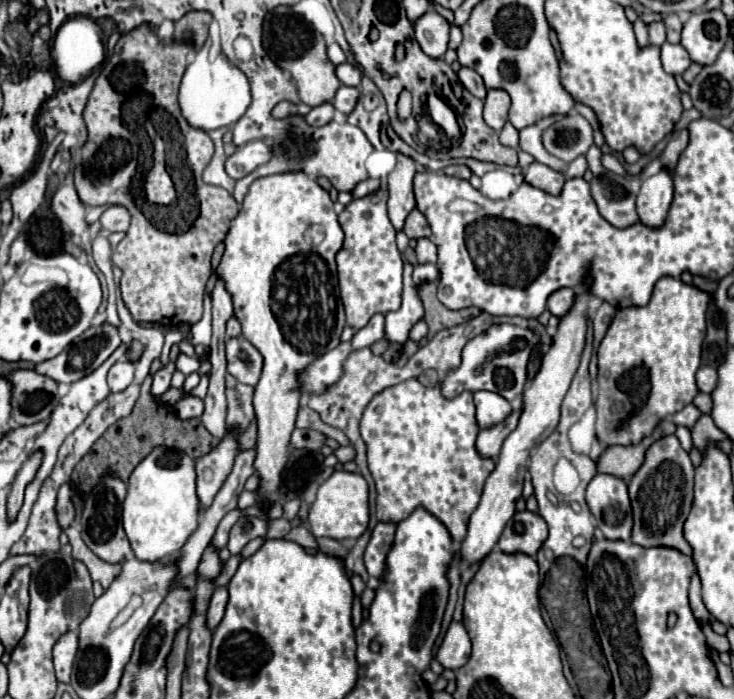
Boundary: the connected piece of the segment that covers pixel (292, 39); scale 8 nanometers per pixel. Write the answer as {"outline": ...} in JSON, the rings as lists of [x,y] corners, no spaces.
{"outline":[[[277,6],[267,14],[263,24],[263,48],[279,68],[291,72],[293,80],[297,82],[301,102],[313,108],[333,100],[341,82],[335,76],[335,66],[331,64],[331,60],[327,60],[325,38],[289,6]]]}

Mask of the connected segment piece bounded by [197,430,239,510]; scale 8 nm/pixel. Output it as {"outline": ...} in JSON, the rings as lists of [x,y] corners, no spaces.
{"outline":[[[229,430],[213,452],[197,460],[197,494],[201,500],[201,510],[211,504],[215,492],[221,488],[223,480],[233,468],[235,456],[239,452],[237,436],[237,430]]]}

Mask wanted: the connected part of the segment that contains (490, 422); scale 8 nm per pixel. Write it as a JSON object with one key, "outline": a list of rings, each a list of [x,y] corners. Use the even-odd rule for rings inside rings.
{"outline":[[[475,392],[475,408],[477,408],[477,426],[479,430],[493,428],[501,424],[511,412],[511,404],[503,400],[503,396],[495,396],[495,392]]]}

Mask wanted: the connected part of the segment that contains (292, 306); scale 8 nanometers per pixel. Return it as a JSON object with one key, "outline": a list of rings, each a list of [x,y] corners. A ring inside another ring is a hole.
{"outline":[[[287,172],[283,176],[265,176],[255,180],[245,194],[243,206],[225,236],[225,252],[215,270],[217,278],[225,282],[225,290],[231,294],[235,318],[241,322],[243,336],[261,352],[263,374],[255,386],[255,418],[257,418],[257,456],[253,462],[255,474],[259,476],[257,500],[271,502],[271,494],[279,490],[281,472],[289,456],[289,438],[295,428],[295,418],[301,400],[299,378],[307,366],[333,350],[341,340],[343,312],[337,288],[337,266],[335,254],[343,246],[343,230],[337,222],[333,202],[329,194],[303,172]],[[319,226],[321,242],[311,244],[307,230]]]}

